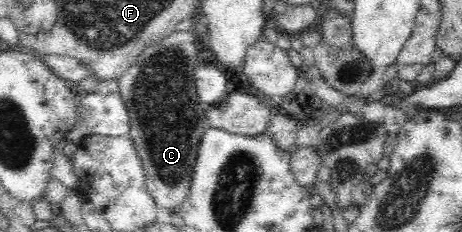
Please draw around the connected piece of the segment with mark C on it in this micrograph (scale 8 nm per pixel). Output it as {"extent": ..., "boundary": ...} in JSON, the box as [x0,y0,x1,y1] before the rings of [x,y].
{"extent":[119,32,210,210],"boundary":[[[171,32],[151,48],[145,49],[135,64],[119,78],[120,95],[128,106],[130,138],[133,140],[146,176],[146,185],[154,198],[156,208],[175,210],[187,196],[193,164],[197,158],[203,132],[210,127],[206,122],[206,107],[198,99],[194,85],[194,70],[199,60],[199,48],[195,46],[195,32]]]}

